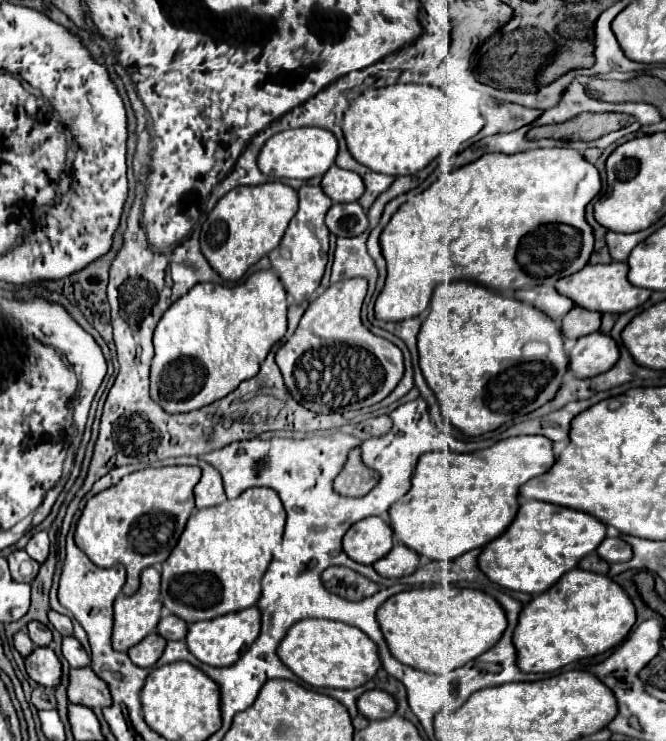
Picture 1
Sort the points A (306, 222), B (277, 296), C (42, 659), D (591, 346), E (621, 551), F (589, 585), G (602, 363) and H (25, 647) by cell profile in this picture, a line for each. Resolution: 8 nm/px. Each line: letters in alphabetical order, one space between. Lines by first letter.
A
B
C
D G
E
F
H

